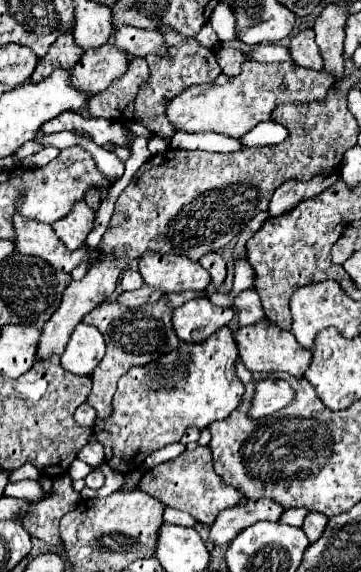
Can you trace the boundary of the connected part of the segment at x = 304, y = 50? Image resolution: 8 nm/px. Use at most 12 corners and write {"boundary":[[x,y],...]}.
{"boundary":[[313,30],[299,32],[289,44],[297,66],[323,68]]}

